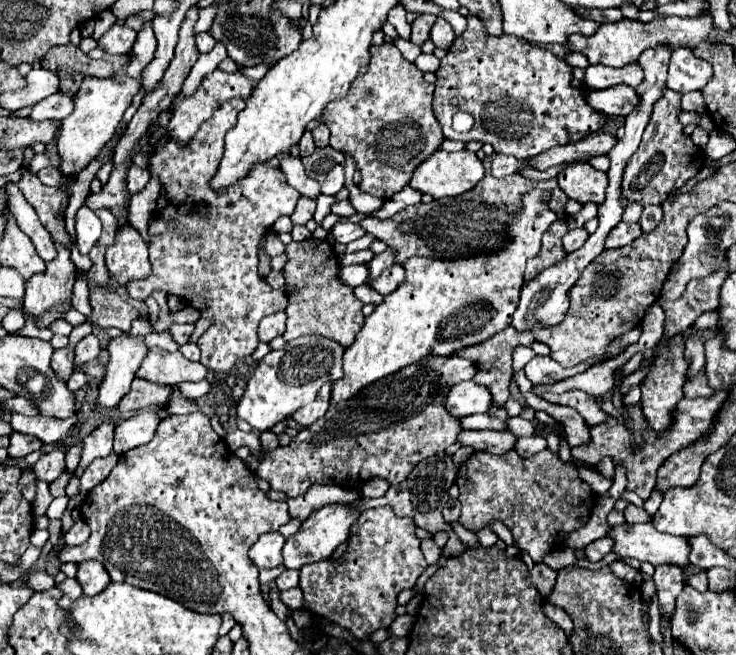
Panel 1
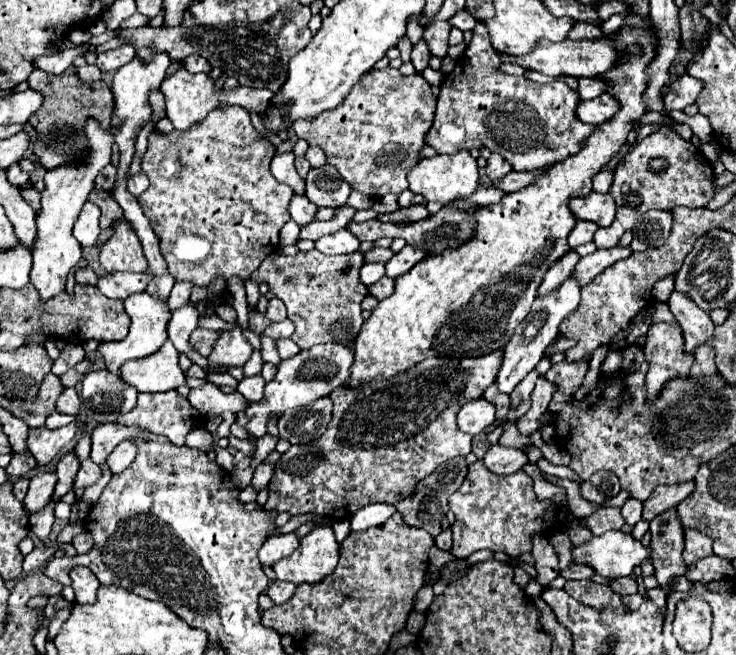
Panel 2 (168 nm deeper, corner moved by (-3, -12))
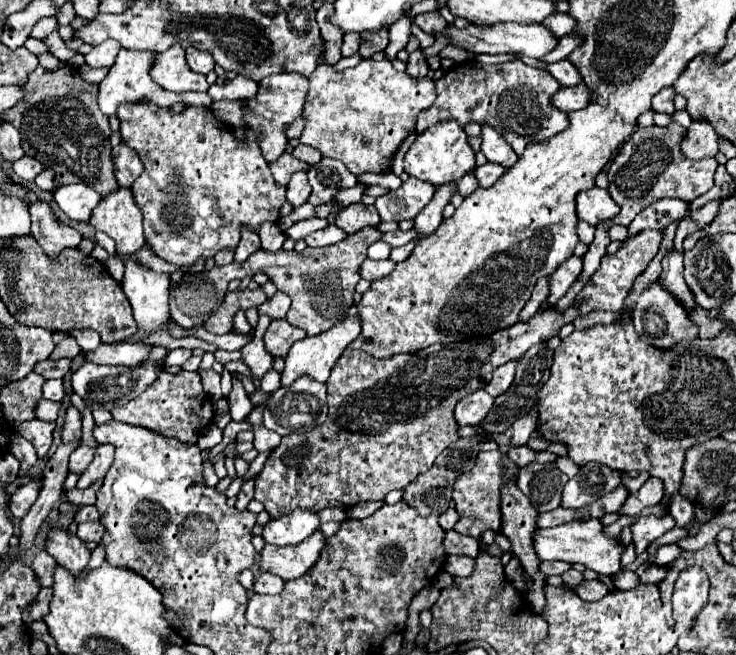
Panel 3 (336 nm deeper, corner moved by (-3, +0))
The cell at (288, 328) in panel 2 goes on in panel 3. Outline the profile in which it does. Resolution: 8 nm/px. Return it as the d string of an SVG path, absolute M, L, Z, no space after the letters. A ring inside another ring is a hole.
M277 292L275 296L267 298L265 304L259 306L259 314L267 314L271 318L285 318L287 310L289 310L289 296L285 292Z

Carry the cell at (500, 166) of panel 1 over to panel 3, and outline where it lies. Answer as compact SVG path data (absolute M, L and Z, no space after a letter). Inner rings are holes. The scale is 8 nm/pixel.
M483 124L481 130L483 130L481 132L481 138L483 138L481 152L487 156L487 160L495 162L495 164L501 164L503 168L511 168L519 160L519 156L513 152L513 148L491 126Z

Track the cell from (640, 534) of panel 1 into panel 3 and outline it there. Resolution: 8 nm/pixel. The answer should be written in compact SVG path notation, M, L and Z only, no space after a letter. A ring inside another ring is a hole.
M597 518L585 520L585 522L569 522L555 528L537 528L533 536L533 550L539 560L561 560L561 562L579 562L589 570L595 570L597 574L611 576L615 574L621 564L621 552L625 550L623 544L617 542L617 538L607 538L603 534L603 526Z

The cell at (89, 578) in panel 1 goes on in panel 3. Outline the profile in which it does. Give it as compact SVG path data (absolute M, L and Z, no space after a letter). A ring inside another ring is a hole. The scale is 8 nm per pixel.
M63 528L49 530L45 550L55 558L59 566L71 570L73 574L81 572L91 558L91 550L85 546L85 542L77 534L71 534Z

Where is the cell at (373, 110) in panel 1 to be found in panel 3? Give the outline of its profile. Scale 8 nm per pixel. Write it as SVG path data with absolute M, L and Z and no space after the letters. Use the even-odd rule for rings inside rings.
M361 60L355 68L345 72L335 72L327 64L319 64L319 68L309 78L309 94L305 100L303 118L307 122L301 142L317 148L327 158L341 160L355 176L363 172L381 172L387 168L387 160L397 152L399 144L415 132L417 114L429 108L435 100L435 84L431 78L411 80L405 72L397 72L389 60Z

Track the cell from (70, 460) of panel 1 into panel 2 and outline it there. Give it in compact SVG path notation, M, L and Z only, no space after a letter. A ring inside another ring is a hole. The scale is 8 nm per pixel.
M85 434L83 438L81 438L77 445L74 448L74 453L80 462L89 458L90 451L91 451L91 438L90 434Z

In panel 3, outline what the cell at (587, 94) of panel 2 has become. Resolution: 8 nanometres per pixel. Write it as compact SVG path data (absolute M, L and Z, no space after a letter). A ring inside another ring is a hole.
M561 60L561 62L555 62L555 64L549 64L547 66L547 72L561 84L561 86L575 86L575 84L581 84L581 76L577 72L577 68L569 62L569 60Z

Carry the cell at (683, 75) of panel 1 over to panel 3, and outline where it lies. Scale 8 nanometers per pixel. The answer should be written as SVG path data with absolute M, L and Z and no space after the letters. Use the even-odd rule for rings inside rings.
M665 88L663 92L659 92L659 94L653 98L651 110L653 110L653 112L663 112L663 114L673 114L673 112L675 112L673 98L675 98L675 90L673 90L673 88Z

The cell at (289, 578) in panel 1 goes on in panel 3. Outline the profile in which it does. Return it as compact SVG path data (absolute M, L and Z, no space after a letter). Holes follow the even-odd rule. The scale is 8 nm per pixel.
M263 572L263 574L257 576L257 580L253 584L253 590L257 594L279 594L283 590L283 584L285 584L283 580L279 580L279 578Z

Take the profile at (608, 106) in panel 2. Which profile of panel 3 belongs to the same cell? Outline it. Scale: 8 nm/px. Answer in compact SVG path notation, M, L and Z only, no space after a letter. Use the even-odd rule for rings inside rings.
M575 84L571 88L559 88L559 92L555 92L555 96L551 96L551 104L555 108L559 108L561 112L573 112L573 110L581 110L589 104L589 90L583 84Z

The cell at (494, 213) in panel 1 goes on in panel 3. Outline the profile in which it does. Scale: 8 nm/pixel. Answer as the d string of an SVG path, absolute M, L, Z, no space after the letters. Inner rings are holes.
M359 202L359 204L351 204L351 208L345 208L343 212L339 212L335 218L335 224L343 232L353 234L365 226L377 226L379 214L377 214L375 206L365 206L363 202Z

